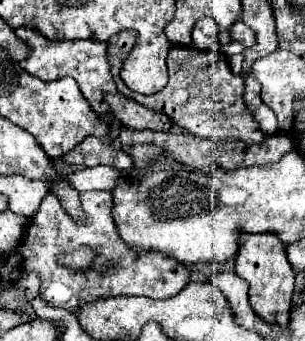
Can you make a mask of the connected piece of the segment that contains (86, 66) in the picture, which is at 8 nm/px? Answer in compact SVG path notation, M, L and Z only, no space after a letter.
M18 27L16 35L28 45L28 59L20 65L34 77L40 77L42 81L52 81L58 77L76 77L80 79L80 91L90 103L90 107L96 113L108 113L108 103L102 99L108 89L116 89L116 83L110 75L110 65L106 63L106 49L108 45L96 39L88 41L68 41L58 39L58 43L50 43L44 35L38 35L38 31L30 31L30 27Z

